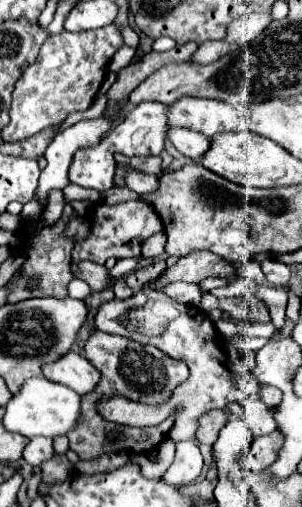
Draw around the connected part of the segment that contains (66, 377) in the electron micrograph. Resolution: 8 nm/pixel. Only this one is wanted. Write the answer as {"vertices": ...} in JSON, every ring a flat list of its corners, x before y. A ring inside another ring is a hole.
{"vertices":[[67,351,61,359,57,359,55,363,47,363,41,371,49,381,61,383,61,385,77,391,79,395,93,391,101,377,99,371,85,357,81,357,75,351]]}

